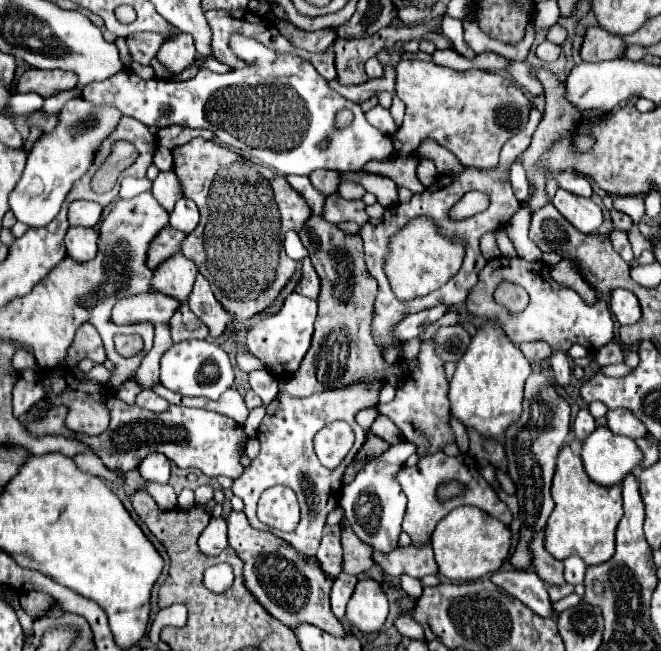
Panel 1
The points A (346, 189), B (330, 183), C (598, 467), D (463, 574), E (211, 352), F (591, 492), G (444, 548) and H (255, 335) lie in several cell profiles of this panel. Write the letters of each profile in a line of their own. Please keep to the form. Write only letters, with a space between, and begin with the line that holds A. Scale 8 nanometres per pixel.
A
B
C
D G
E
F
H

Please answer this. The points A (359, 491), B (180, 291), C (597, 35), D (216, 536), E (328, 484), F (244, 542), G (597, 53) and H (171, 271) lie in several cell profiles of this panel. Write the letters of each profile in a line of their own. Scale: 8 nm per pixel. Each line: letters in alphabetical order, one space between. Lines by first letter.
A
B H
C G
D
E
F

